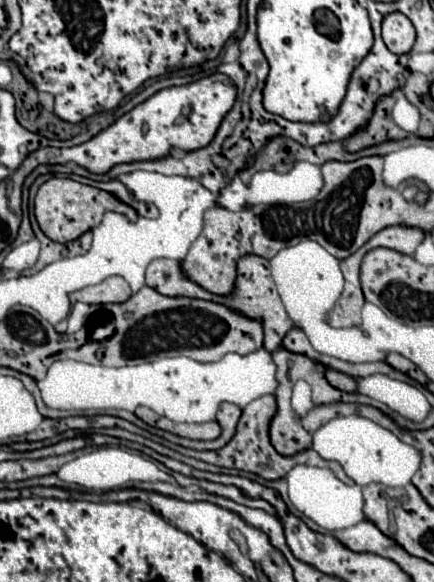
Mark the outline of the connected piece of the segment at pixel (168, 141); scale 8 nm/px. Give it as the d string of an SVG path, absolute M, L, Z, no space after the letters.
M213 73L189 85L161 89L87 143L69 149L51 149L51 165L67 165L73 161L91 173L103 175L121 163L155 161L159 157L167 157L175 147L183 151L203 149L213 141L223 117L233 107L235 97L237 89L233 81L223 73Z

